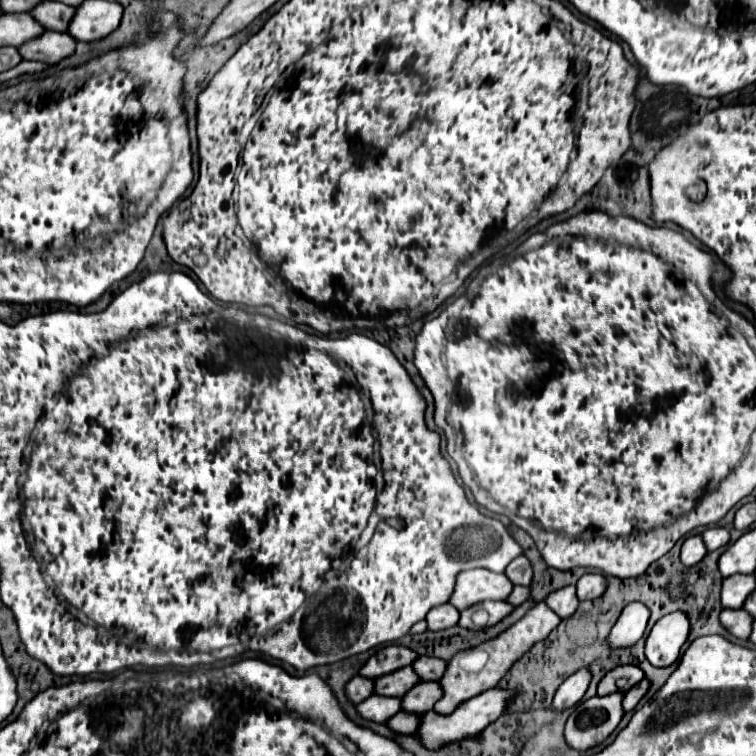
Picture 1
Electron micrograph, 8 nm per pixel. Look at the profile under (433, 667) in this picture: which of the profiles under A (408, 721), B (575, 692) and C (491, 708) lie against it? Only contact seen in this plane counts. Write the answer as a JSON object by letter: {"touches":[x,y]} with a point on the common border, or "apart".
{"A":"apart","B":"apart","C":"apart"}

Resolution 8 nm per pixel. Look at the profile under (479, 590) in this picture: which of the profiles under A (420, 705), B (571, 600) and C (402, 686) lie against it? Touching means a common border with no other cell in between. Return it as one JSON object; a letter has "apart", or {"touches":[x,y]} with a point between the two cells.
{"A":"apart","B":"apart","C":"apart"}

